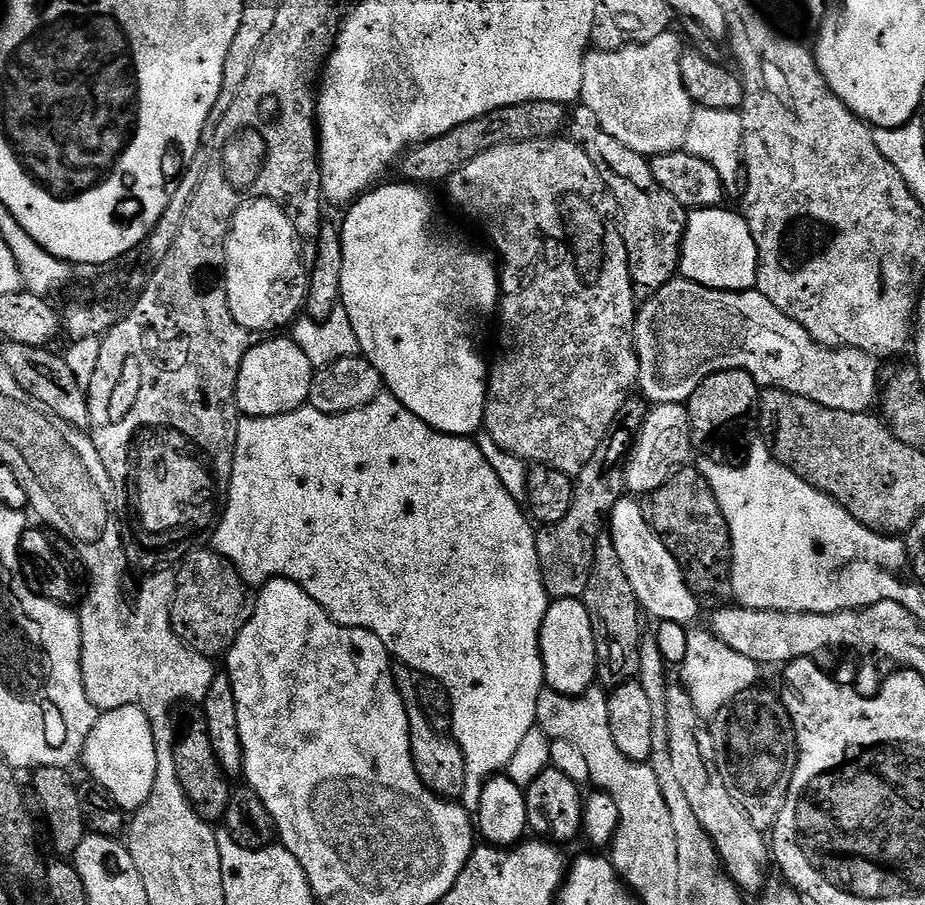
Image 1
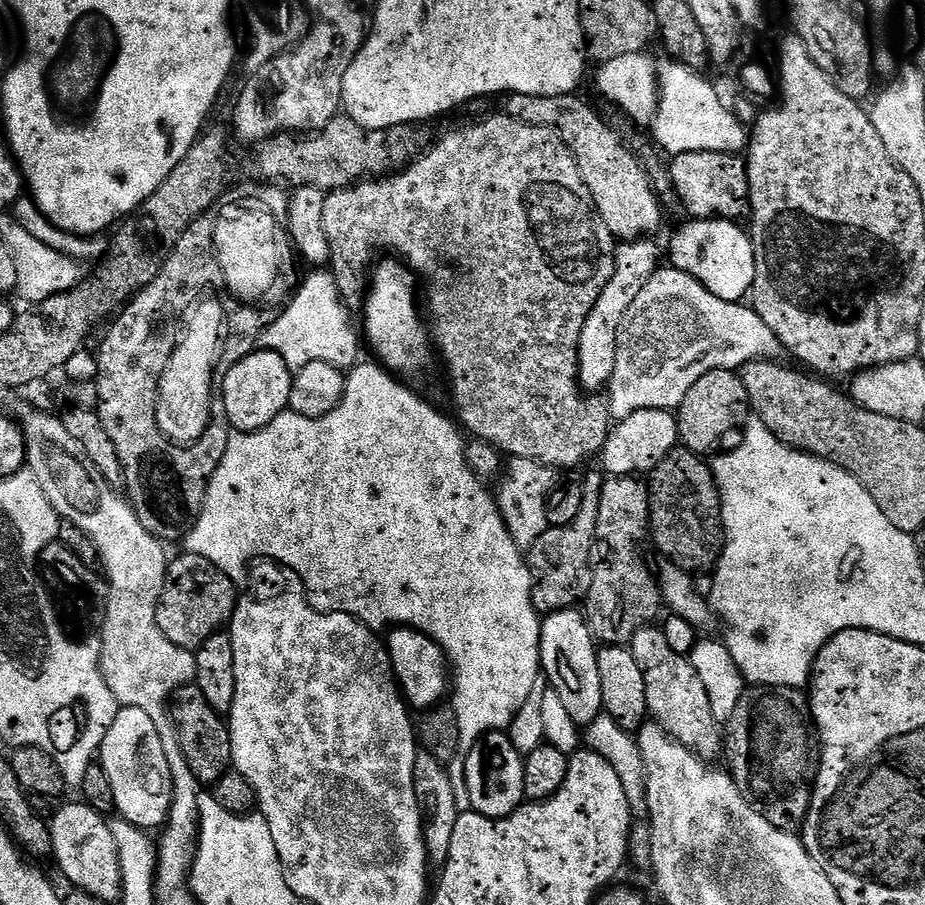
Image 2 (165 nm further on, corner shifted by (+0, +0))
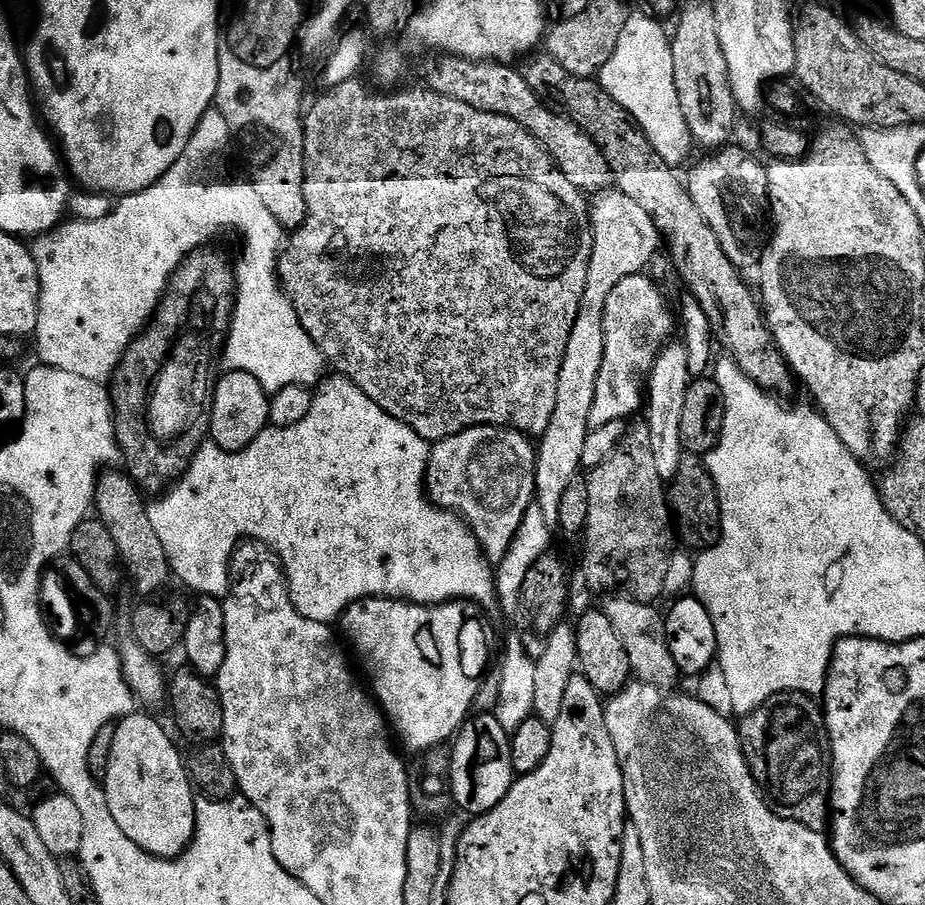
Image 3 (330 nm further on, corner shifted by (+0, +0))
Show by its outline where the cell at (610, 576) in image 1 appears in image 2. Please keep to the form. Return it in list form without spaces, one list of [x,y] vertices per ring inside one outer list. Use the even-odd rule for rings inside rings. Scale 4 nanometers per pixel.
[[[613,476],[605,479],[605,484],[600,488],[600,501],[596,504],[596,528],[594,527],[594,543],[592,545],[592,562],[590,565],[590,579],[588,582],[588,590],[582,601],[582,615],[592,631],[593,640],[599,642],[604,646],[624,646],[632,639],[632,635],[640,628],[645,627],[656,616],[656,611],[659,610],[660,604],[662,608],[662,596],[660,598],[655,584],[652,582],[652,572],[648,569],[648,564],[644,561],[644,552],[640,549],[640,543],[646,540],[646,533],[649,531],[648,527],[648,490],[643,479],[636,476]]]

